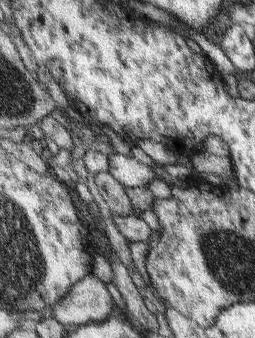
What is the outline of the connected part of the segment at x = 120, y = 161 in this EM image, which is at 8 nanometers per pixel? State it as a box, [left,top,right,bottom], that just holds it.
[109,151,156,188]

